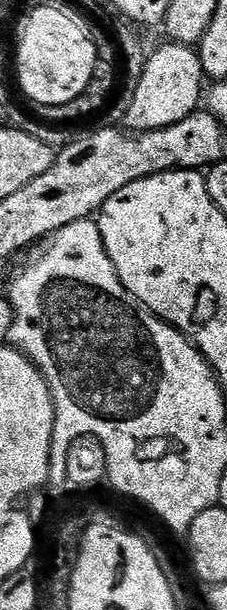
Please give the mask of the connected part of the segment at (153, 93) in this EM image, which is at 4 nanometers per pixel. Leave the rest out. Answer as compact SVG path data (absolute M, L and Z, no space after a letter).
M164 44L157 51L150 53L145 59L143 76L135 88L135 96L131 100L131 108L125 113L124 129L129 132L144 132L146 130L158 130L167 128L171 124L179 124L187 116L191 116L203 102L203 86L206 81L205 74L201 71L201 55L194 47L178 46L176 44Z

